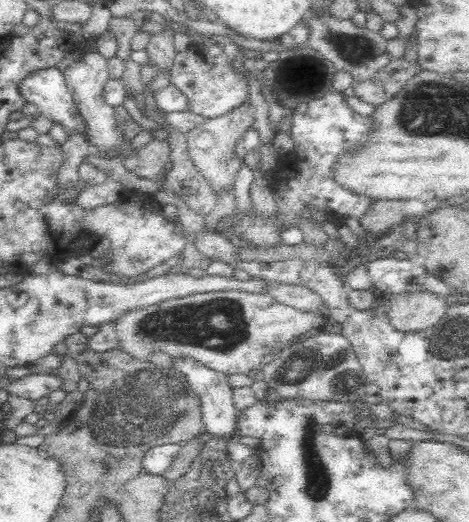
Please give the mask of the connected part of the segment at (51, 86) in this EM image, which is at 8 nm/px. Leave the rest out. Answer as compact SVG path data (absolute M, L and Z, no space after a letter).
M58 68L38 70L20 84L20 94L38 107L38 114L60 124L67 134L77 134L90 145L88 121L76 107Z

